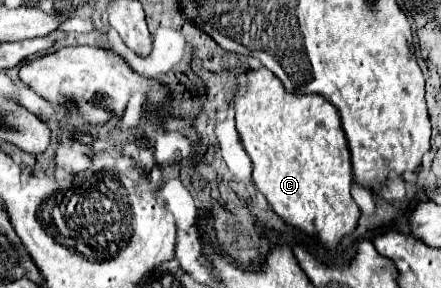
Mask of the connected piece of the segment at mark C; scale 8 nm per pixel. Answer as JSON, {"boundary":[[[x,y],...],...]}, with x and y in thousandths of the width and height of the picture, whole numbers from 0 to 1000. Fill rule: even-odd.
{"boundary":[[[601,233],[583,247],[560,247],[556,323],[537,330],[528,351],[537,455],[556,524],[574,559],[574,628],[583,656],[601,677],[619,733],[646,767],[683,795],[687,809],[714,823],[737,858],[755,865],[769,830],[796,809],[819,747],[810,705],[796,684],[796,538],[787,517],[787,483],[773,448],[769,385],[728,330],[660,330],[646,316],[642,288]]]}

